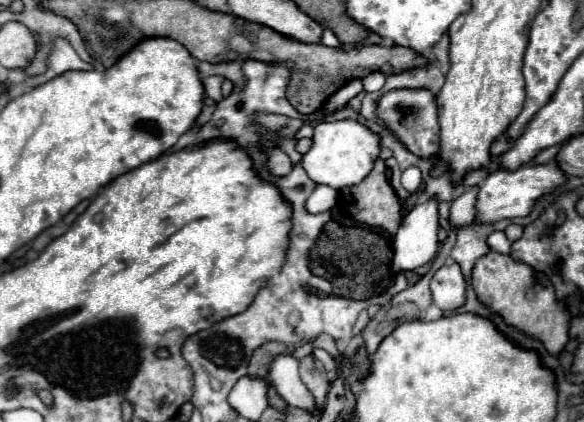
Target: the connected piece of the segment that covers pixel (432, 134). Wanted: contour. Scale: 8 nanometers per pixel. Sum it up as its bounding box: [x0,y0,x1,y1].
[377,89,439,159]

